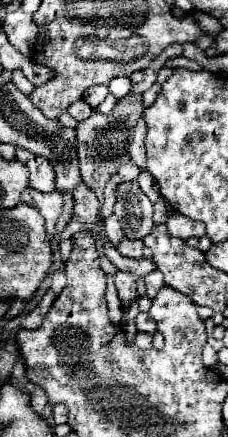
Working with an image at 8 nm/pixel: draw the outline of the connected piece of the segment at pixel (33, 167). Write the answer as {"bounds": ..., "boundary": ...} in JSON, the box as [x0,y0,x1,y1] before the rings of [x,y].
{"bounds":[17,147,57,193],"boundary":[[[17,147],[17,159],[29,169],[29,179],[31,179],[31,187],[43,193],[51,193],[57,191],[55,187],[55,171],[49,163],[47,157],[39,157],[29,153],[23,147]]]}

